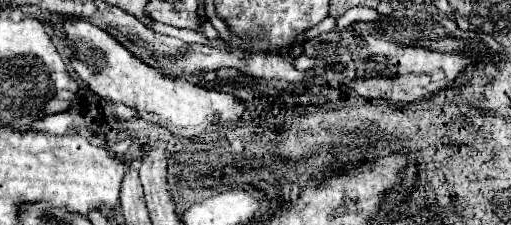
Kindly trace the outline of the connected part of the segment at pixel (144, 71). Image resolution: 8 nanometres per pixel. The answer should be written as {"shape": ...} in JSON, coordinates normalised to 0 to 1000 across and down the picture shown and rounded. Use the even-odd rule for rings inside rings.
{"shape":[[[166,89],[127,98],[127,151],[139,187],[139,293],[170,382],[198,427],[202,444],[237,453],[323,560],[346,604],[378,613],[393,604],[413,551],[432,551],[440,569],[468,542],[479,498],[479,471],[456,427],[425,400],[405,400],[386,373],[366,364],[362,347],[335,347],[315,329],[307,302],[284,284],[276,258],[260,249],[233,178],[198,133],[186,107]],[[358,418],[358,427],[354,427]]]}

